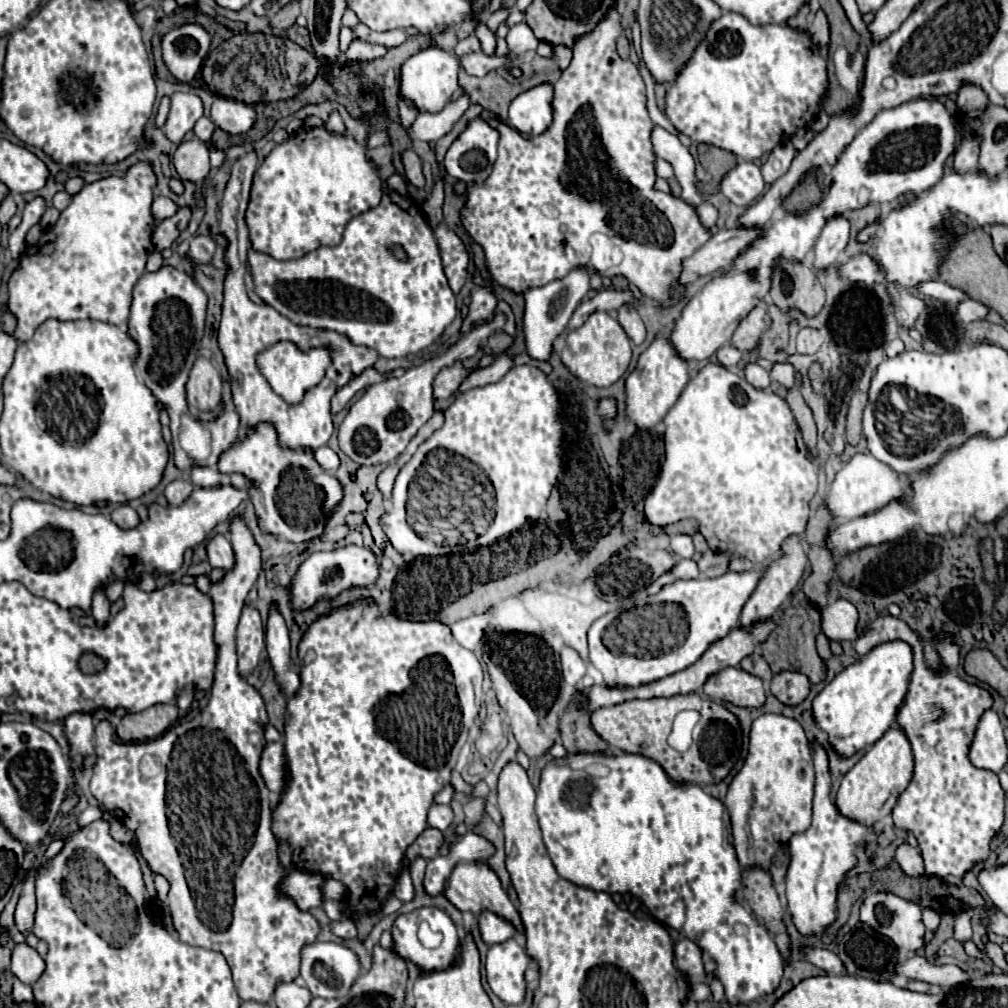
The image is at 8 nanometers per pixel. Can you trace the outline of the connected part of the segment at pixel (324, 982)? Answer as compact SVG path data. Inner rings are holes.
M312 942L308 946L302 948L300 952L302 962L300 962L300 978L306 984L306 988L312 992L312 996L320 996L320 998L340 998L346 996L352 982L358 978L360 974L360 962L358 956L336 942Z

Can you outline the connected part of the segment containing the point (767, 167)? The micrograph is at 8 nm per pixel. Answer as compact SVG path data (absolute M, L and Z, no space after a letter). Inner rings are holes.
M792 142L778 144L768 154L768 160L762 164L762 176L764 176L764 180L768 184L772 184L780 176L784 176L788 172L788 168L790 168L790 162L792 162L794 156L796 156L796 148L792 146Z

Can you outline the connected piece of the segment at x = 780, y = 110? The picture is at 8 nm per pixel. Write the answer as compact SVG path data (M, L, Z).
M728 12L728 14L722 14L722 18L718 18L716 22L712 22L704 42L696 48L692 60L686 64L686 68L680 72L680 76L676 78L674 84L670 84L668 88L668 94L666 94L666 116L668 120L680 130L684 132L692 142L706 142L706 144L712 144L712 146L718 146L718 148L724 148L724 150L730 150L732 154L744 158L744 160L756 160L760 158L762 154L770 152L782 138L790 138L794 136L796 130L800 128L806 128L806 126L812 126L814 122L814 116L816 116L816 110L820 108L824 96L828 92L828 72L826 72L826 60L824 56L820 56L820 50L818 46L810 40L808 32L798 32L790 26L780 26L780 24L764 24L764 26L754 26L750 24L742 14L736 14L736 12Z

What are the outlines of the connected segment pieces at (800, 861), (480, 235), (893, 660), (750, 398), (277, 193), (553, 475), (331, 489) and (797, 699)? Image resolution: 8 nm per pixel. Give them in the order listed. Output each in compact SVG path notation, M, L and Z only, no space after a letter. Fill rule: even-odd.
M822 746L814 754L816 768L816 788L814 788L814 812L812 824L806 832L792 836L790 840L790 866L786 876L786 900L788 910L794 918L796 928L808 934L822 934L828 924L836 920L836 896L838 886L846 878L846 872L856 866L856 852L866 844L864 834L868 828L862 824L840 816L834 802L830 802L832 778L828 772L828 758Z
M616 4L608 10L608 16L604 16L604 20L600 20L600 24L596 24L596 28L592 30L592 32L588 32L588 36L580 36L580 40L576 40L576 44L572 46L572 62L570 62L570 66L568 68L564 68L562 70L560 80L554 84L554 122L552 122L552 126L548 128L548 132L544 132L544 134L540 134L540 136L534 136L534 138L522 138L522 134L518 132L518 130L514 130L514 128L510 128L508 124L500 124L498 126L498 132L500 132L500 144L498 144L498 160L496 160L496 164L494 164L494 170L492 170L492 174L484 180L484 182L478 182L478 184L474 184L474 188L470 190L470 194L468 194L468 202L466 202L466 208L462 210L462 224L464 224L464 228L470 232L470 236L484 248L484 254L486 254L486 266L488 266L488 270L490 270L490 274L492 274L492 280L494 280L494 284L498 284L498 286L506 286L506 288L510 288L510 290L514 290L514 292L524 292L524 290L528 290L528 288L534 288L534 286L544 286L544 284L548 284L548 282L552 282L552 280L556 280L556 278L562 278L562 276L566 276L572 268L578 268L578 266L588 266L588 258L590 258L590 254L588 254L588 240L590 240L590 236L594 234L594 232L602 232L602 234L606 234L606 236L612 236L612 242L622 250L622 254L624 254L624 258L622 258L622 262L618 264L618 266L614 266L612 268L612 276L616 276L616 274L622 274L630 284L634 284L638 290L640 290L640 294L644 296L644 298L650 298L650 300L656 300L656 302L662 302L662 304L658 304L658 306L672 306L672 304L676 304L678 302L678 296L676 296L676 292L680 290L680 288L676 288L676 290L672 290L672 286L676 284L676 280L680 278L680 268L682 268L682 262L684 262L684 258L688 258L688 256L692 256L692 252L696 252L696 248L700 248L700 244L706 244L708 242L708 238L712 236L710 234L710 230L700 222L700 218L698 218L698 214L696 214L696 208L692 208L690 204L684 204L684 200L680 198L680 196L674 196L674 194L664 194L664 192L658 192L658 190L654 190L654 180L656 180L656 172L654 172L654 150L652 150L652 142L650 142L650 132L652 132L652 120L650 120L650 116L648 116L648 110L646 110L646 86L644 86L644 80L642 80L642 76L640 76L640 72L638 72L638 68L632 64L632 62L628 62L628 60L622 60L620 56L618 56L618 52L616 52L616 40L618 40L618 36L622 34L622 26L620 26L620 12L618 12L618 8L616 8Z
M886 642L876 646L860 662L844 668L812 702L816 726L828 734L830 748L850 758L858 750L870 748L882 734L892 728L894 716L902 706L912 672L912 648L906 642Z
M706 364L688 380L678 402L666 414L664 424L666 460L654 490L646 496L646 518L652 524L666 526L684 518L696 518L700 534L714 550L744 556L754 564L778 556L784 538L804 534L810 516L808 504L816 494L818 476L802 444L800 428L780 396L756 390L720 364Z
M302 126L298 132L290 134L286 142L276 144L254 172L246 212L252 250L268 254L276 260L294 260L320 246L336 246L342 240L346 224L368 208L376 208L376 204L380 204L382 192L382 180L368 164L364 146L360 146L352 136L332 134L324 126Z
M514 366L500 382L468 390L446 408L444 426L418 446L416 454L396 476L388 510L392 514L382 516L384 534L403 555L407 565L416 558L429 557L428 552L432 552L432 544L428 544L428 540L418 538L412 528L406 528L406 498L410 480L414 478L426 454L434 448L446 448L472 460L474 464L480 464L496 488L496 520L478 540L480 544L494 544L500 536L520 530L526 522L544 518L546 500L560 476L560 406L560 396L548 382L546 374L534 366Z
M258 432L250 434L244 442L236 444L236 446L228 448L228 452L220 454L218 470L220 472L242 472L254 482L254 488L249 488L248 491L250 498L254 498L258 494L258 500L252 500L252 502L256 506L260 528L264 532L276 534L288 542L304 542L304 540L312 540L312 538L320 536L324 530L324 522L326 522L324 518L328 518L332 514L334 506L342 500L340 482L332 474L322 472L320 466L316 464L316 460L312 458L312 454L286 450L286 448L278 446L276 436L264 436ZM316 508L322 508L324 514L318 514ZM304 514L312 514L312 518L316 514L316 524L312 524L312 526L304 524L306 522Z
M782 670L780 674L776 674L772 678L770 690L780 702L784 702L788 706L796 706L808 696L810 680L804 674L800 674L800 672Z

